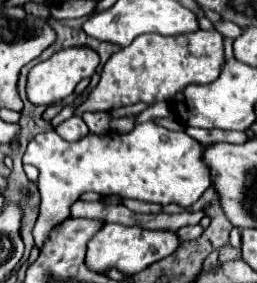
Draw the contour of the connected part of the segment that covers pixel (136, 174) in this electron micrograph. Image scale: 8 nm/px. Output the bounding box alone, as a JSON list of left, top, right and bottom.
[24,121,210,247]

